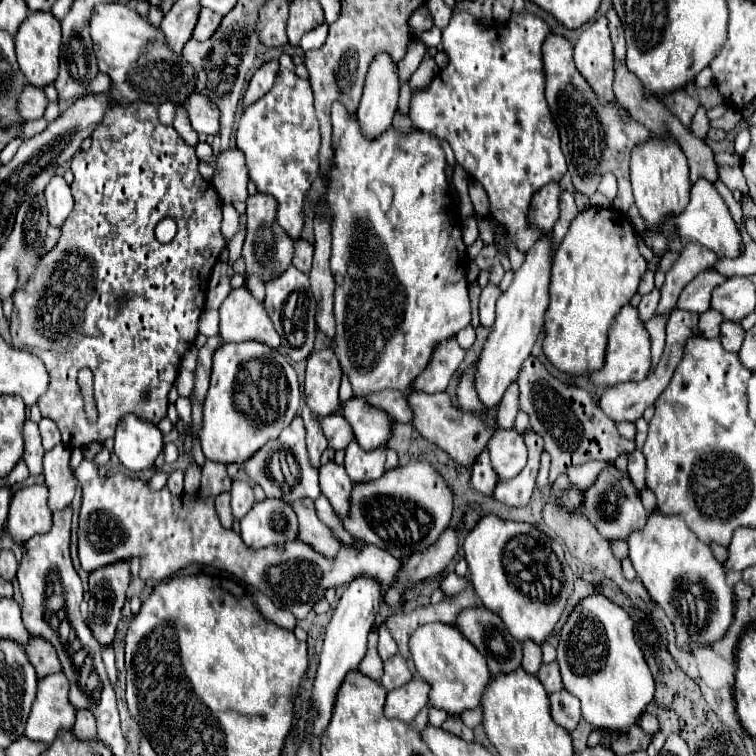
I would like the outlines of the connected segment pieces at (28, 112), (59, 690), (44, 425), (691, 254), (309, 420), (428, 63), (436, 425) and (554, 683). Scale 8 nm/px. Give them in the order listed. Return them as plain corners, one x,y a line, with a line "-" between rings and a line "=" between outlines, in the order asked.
26,84
26,88
22,90
22,94
16,102
16,112
22,120
38,120
38,118
42,118
46,104
48,104
48,100
46,100
42,88
=
56,672
38,680
36,700
26,722
26,736
30,740
50,744
58,730
70,730
74,726
76,708
68,700
68,684
70,682
66,680
64,672
=
42,418
38,426
40,426
40,434
42,434
44,450
52,450
56,444
60,444
60,432
58,432
58,426
56,426
52,420
=
688,242
686,248
680,250
680,260
672,266
672,270
666,274
666,282
662,286
662,300
658,304
658,314
668,314
694,274
698,274
704,268
712,268
718,262
718,256
712,254
708,248
698,246
696,242
=
304,408
302,420
304,420
306,432
308,432
308,460
310,460
310,466
318,470
320,468
320,456
328,444
326,444
326,438
322,434
320,426
318,426
318,416
314,416
308,408
=
426,52
422,64
418,66
418,70
416,70
416,72
412,74
412,78
410,78
412,90
414,90
414,88
424,88
424,84
426,84
428,80
432,80
432,76
434,76
436,72
438,72
438,66
436,66
434,58
430,56
430,52
=
410,390
408,392
408,406
412,410
412,426
420,432
420,436
424,436
426,440
438,444
440,448
444,448
452,460
456,460
458,464
470,468
476,460
476,456
486,448
488,438
492,434
492,426
478,420
478,416
462,412
450,398
446,392
436,392
436,394
426,394
426,392
416,392
=
552,662
552,664
542,664
542,668
540,668
540,672
538,672
538,680
542,682
542,686
544,686
544,690
546,690
548,694
562,690
560,670
558,670
558,664
556,664
556,662

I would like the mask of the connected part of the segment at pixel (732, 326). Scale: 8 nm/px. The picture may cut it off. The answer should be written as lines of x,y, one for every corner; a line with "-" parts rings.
724,320
722,324
722,346
726,348
726,352
734,352
738,354
738,348
742,348
742,340
746,336
746,330
740,326
740,322
730,322

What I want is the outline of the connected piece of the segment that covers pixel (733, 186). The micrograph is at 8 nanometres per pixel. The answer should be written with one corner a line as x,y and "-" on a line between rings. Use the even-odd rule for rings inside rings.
718,168
718,176
726,182
726,186
734,192
738,190
742,196
746,196
746,180
742,176
740,168

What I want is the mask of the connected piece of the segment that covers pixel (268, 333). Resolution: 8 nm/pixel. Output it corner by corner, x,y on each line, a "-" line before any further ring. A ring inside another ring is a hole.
244,286
232,290
220,306
220,336
222,342
256,340
270,348
280,346
280,336
266,316
262,302
258,302

